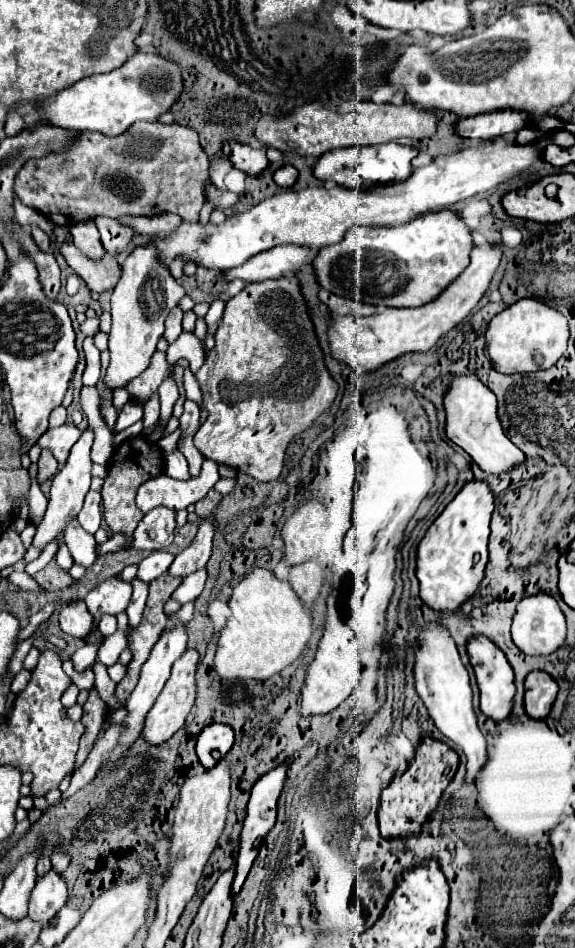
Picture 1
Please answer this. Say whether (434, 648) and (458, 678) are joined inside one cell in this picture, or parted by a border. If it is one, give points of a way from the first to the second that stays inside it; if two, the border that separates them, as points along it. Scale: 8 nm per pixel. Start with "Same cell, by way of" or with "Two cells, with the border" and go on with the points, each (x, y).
Same cell, by way of (439, 667)

